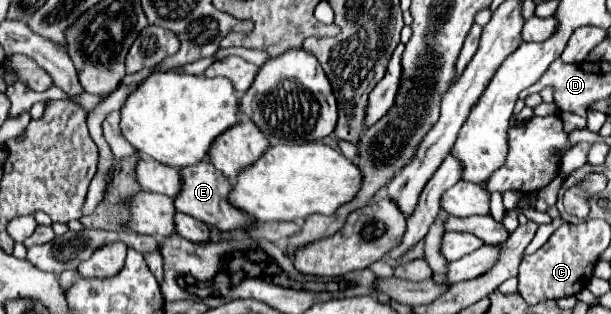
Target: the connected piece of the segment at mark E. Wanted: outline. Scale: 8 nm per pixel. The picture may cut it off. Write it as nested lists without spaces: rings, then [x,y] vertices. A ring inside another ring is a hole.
[[[204,158],[202,162],[194,164],[194,168],[182,168],[180,170],[180,178],[182,178],[182,190],[180,194],[174,198],[174,206],[178,212],[184,212],[208,226],[214,226],[218,230],[234,230],[234,228],[240,228],[244,230],[248,224],[256,222],[254,218],[238,212],[236,208],[230,208],[226,196],[230,192],[230,180],[218,172],[212,162],[208,158]]]

